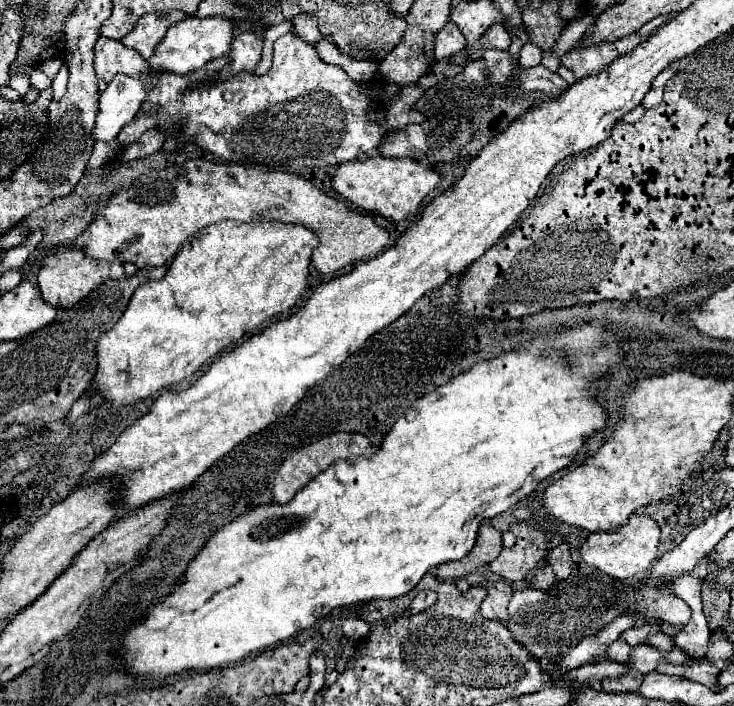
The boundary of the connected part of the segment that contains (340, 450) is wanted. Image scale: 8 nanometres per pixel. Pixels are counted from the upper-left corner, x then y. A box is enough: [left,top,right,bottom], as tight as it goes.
[272,432,374,504]

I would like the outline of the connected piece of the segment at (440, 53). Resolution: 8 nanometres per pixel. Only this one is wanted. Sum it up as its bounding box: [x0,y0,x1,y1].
[434,22,466,62]

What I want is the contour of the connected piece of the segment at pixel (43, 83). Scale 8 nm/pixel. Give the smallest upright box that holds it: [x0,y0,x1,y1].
[29,69,52,90]

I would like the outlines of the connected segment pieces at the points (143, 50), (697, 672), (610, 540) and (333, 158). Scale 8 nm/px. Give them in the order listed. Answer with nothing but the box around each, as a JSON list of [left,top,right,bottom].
[[122,12,190,58],[658,660,718,690],[578,512,660,580],[118,32,424,170]]

